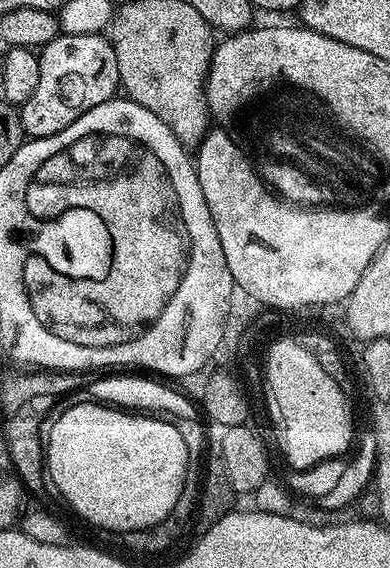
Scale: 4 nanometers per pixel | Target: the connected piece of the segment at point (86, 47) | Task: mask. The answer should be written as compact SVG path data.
M58 34L38 53L40 63L40 83L36 83L36 91L22 106L22 132L27 138L47 137L64 131L80 115L92 111L92 107L100 107L100 103L115 100L119 92L118 68L116 67L116 51L103 34L72 35Z

